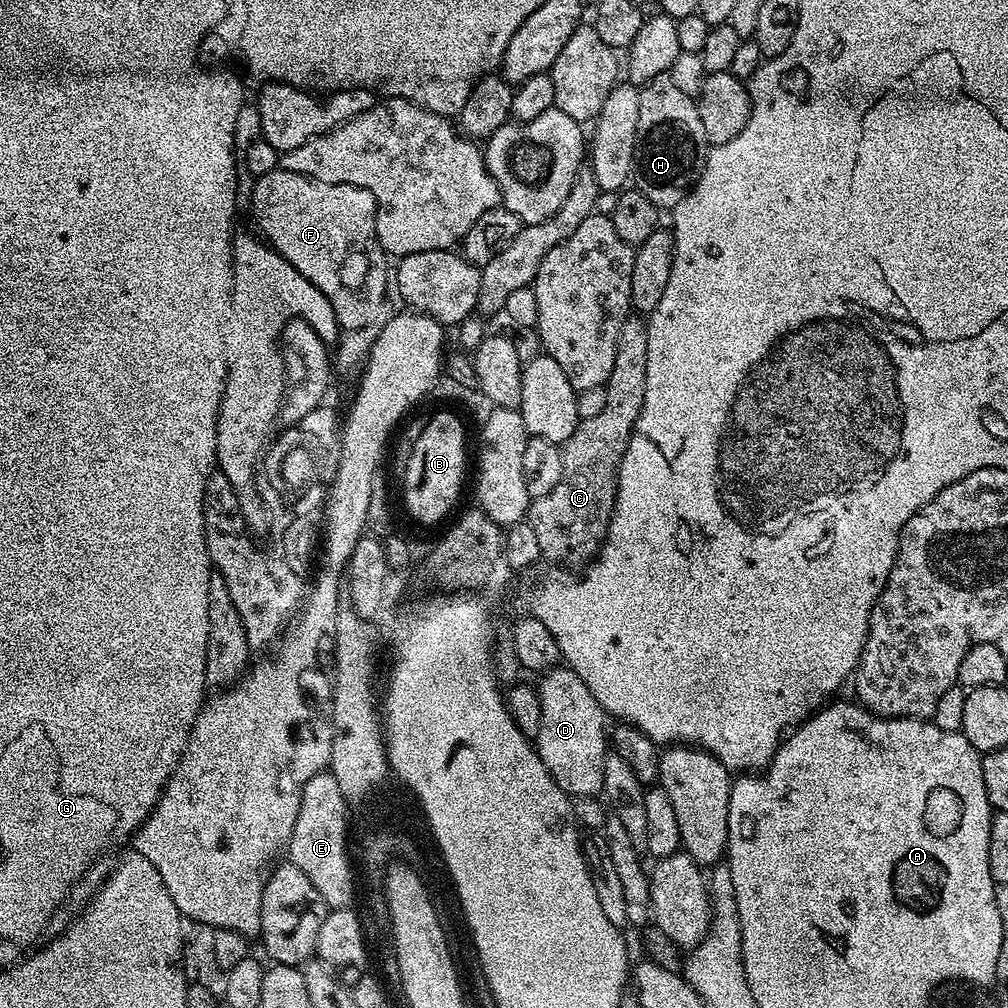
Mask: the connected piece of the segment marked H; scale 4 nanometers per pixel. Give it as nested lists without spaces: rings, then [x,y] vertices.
[[[671,75],[654,78],[640,88],[638,134],[634,146],[634,187],[661,210],[671,210],[688,197],[699,180],[710,145],[693,97],[674,86]]]

